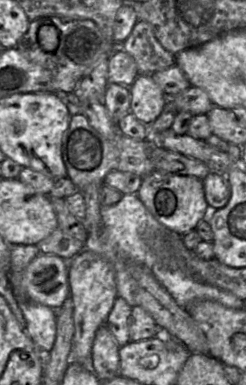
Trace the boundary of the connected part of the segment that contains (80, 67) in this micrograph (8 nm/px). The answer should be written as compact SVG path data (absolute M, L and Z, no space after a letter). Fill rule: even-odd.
M66 16L42 17L29 24L27 32L20 39L17 49L31 62L48 70L53 78L53 92L73 92L82 77L89 74L96 66L94 54L102 40L102 33L98 26L88 19L77 19ZM44 25L53 25L59 32L59 45L55 52L48 53L42 50L38 43L38 31ZM83 30L77 37L77 32ZM89 41L89 43L85 43Z

